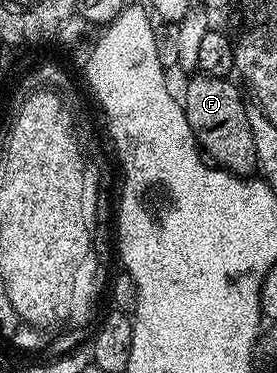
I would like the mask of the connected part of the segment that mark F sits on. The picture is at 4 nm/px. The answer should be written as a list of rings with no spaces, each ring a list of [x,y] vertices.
[[[194,75],[198,76],[192,77],[186,84],[184,107],[186,120],[190,123],[199,149],[217,167],[225,168],[235,176],[253,177],[258,172],[256,142],[252,138],[248,104],[242,101],[241,90],[233,84],[233,79],[224,76]]]

